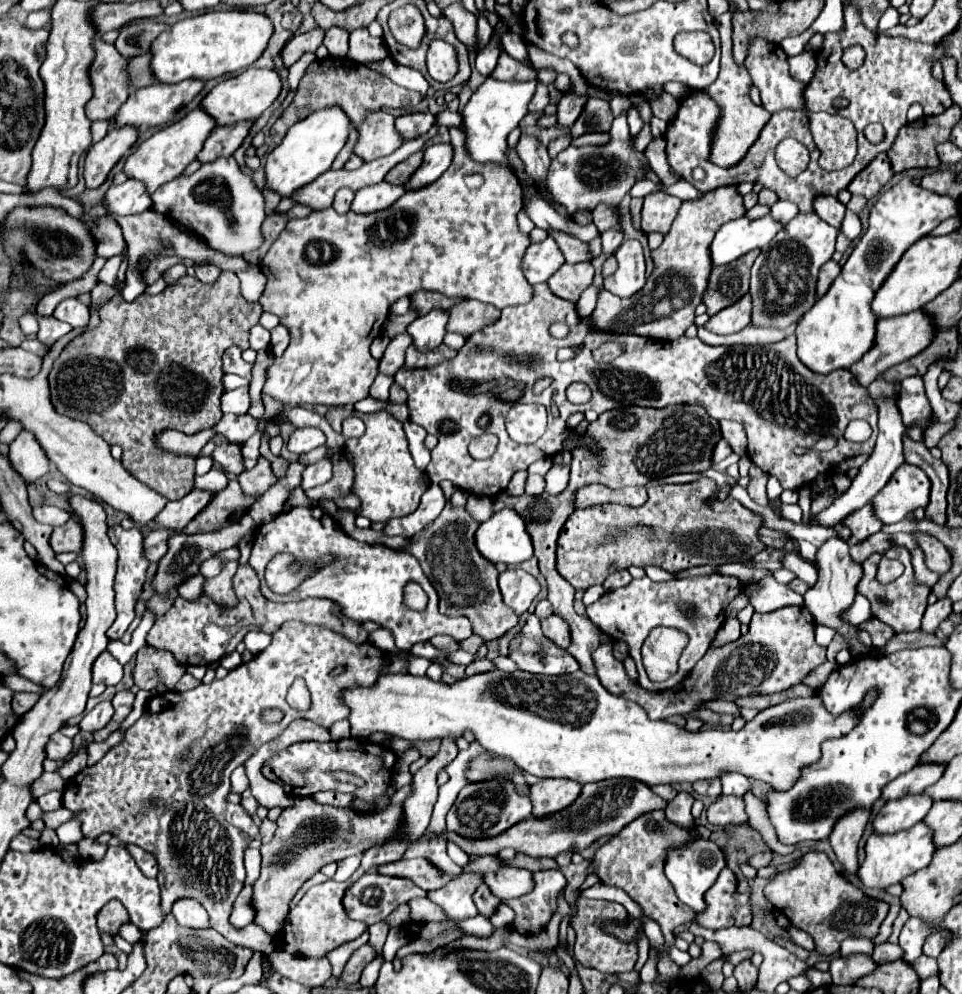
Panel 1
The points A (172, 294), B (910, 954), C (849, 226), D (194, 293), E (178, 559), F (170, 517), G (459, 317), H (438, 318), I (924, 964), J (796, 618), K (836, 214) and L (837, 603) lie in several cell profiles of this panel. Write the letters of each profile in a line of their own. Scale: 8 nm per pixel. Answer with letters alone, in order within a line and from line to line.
A D
B
C
E
F
G
H
I
J
K
L

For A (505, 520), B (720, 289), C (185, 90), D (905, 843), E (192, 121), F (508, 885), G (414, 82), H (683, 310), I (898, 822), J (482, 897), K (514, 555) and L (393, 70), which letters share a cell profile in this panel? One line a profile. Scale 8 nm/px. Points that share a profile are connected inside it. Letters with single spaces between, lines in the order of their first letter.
A K
B
C
D
E
F
G L
H
I
J

